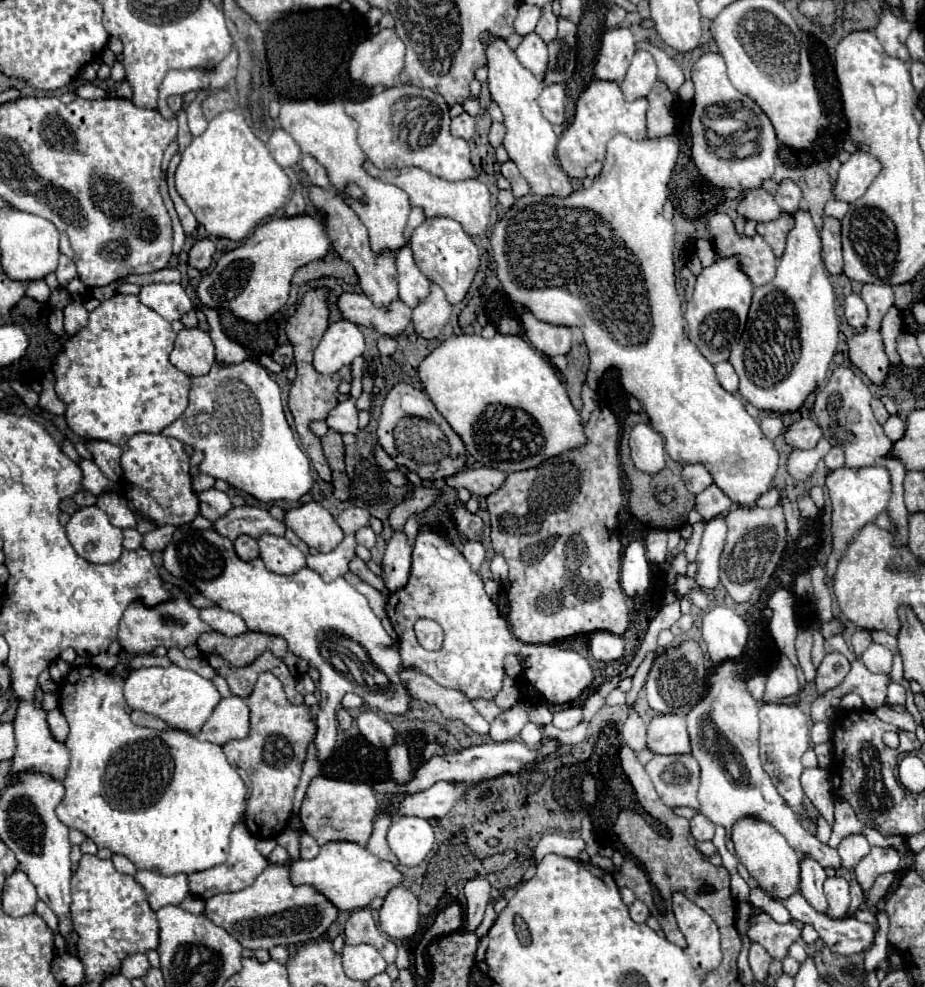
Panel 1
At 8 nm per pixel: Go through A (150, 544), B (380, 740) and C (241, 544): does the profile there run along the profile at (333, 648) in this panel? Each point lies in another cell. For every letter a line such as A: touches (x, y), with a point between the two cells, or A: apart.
A: touches (171, 538)
B: touches (377, 711)
C: touches (239, 556)

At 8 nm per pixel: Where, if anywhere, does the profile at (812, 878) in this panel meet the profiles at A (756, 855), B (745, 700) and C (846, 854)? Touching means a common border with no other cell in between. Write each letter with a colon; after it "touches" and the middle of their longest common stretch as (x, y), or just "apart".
A: touches (799, 873)
B: touches (815, 860)
C: apart

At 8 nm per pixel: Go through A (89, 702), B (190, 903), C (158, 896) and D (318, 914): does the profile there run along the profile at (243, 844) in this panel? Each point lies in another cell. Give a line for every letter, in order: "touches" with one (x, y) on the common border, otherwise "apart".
A: touches (227, 854)
B: touches (197, 896)
C: touches (188, 883)
D: touches (238, 889)

